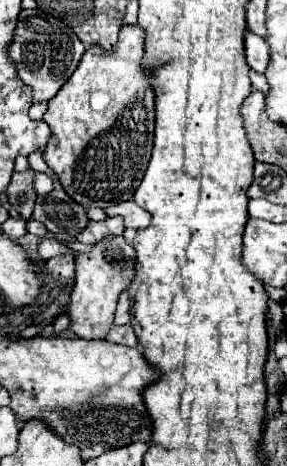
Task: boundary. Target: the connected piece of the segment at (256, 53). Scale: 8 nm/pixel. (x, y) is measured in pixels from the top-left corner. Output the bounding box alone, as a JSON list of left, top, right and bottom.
[245,31,271,75]

